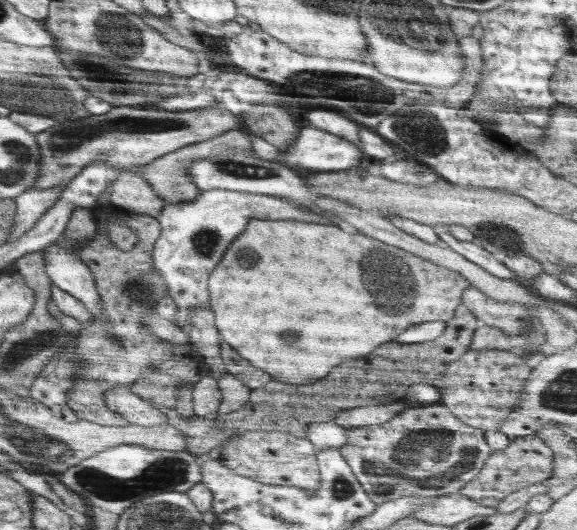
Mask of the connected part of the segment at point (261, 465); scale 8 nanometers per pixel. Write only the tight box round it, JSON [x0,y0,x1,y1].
[218,432,321,493]

